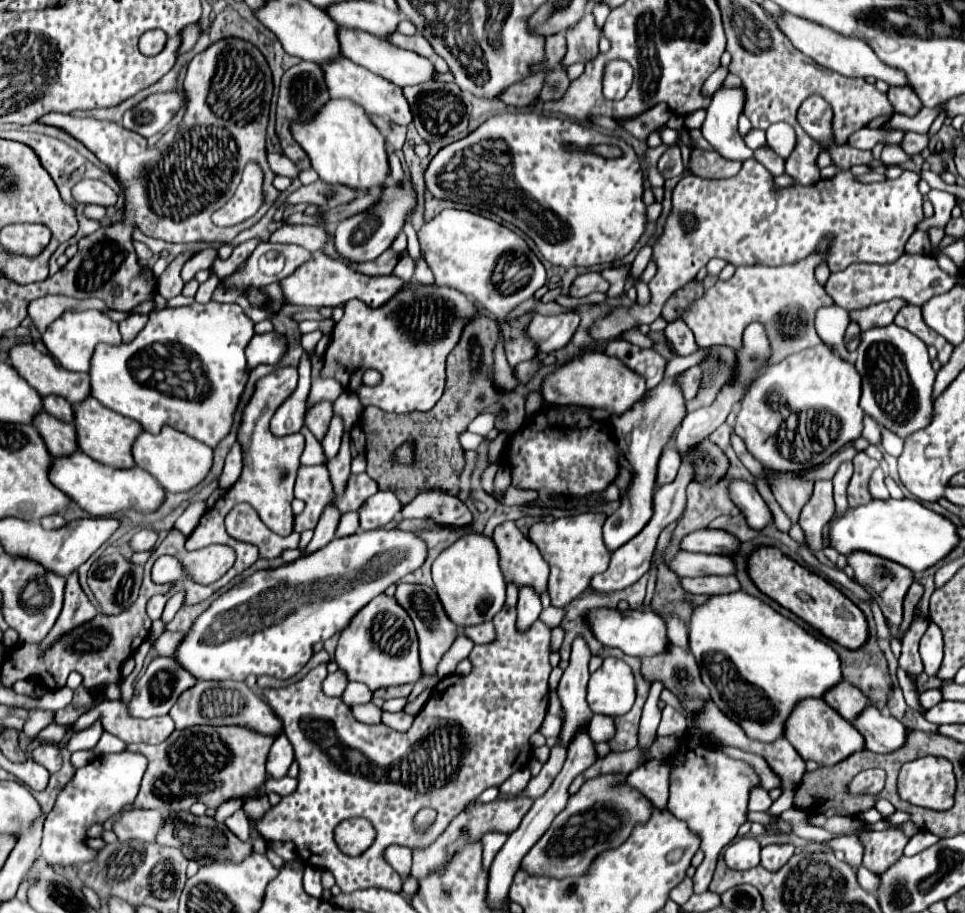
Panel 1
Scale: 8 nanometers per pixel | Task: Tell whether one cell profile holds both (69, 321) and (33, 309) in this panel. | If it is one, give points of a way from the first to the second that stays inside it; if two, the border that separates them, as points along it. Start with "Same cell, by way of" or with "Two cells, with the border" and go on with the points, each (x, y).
Two cells, with the border (42, 333), (46, 331), (46, 328), (54, 320), (57, 320), (64, 312), (67, 311), (84, 311), (87, 309), (98, 309), (106, 313)

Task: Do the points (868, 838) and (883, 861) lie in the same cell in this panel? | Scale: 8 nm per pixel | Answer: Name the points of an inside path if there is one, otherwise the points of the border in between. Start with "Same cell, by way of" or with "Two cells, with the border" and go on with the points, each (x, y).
Same cell, by way of (882, 857)

